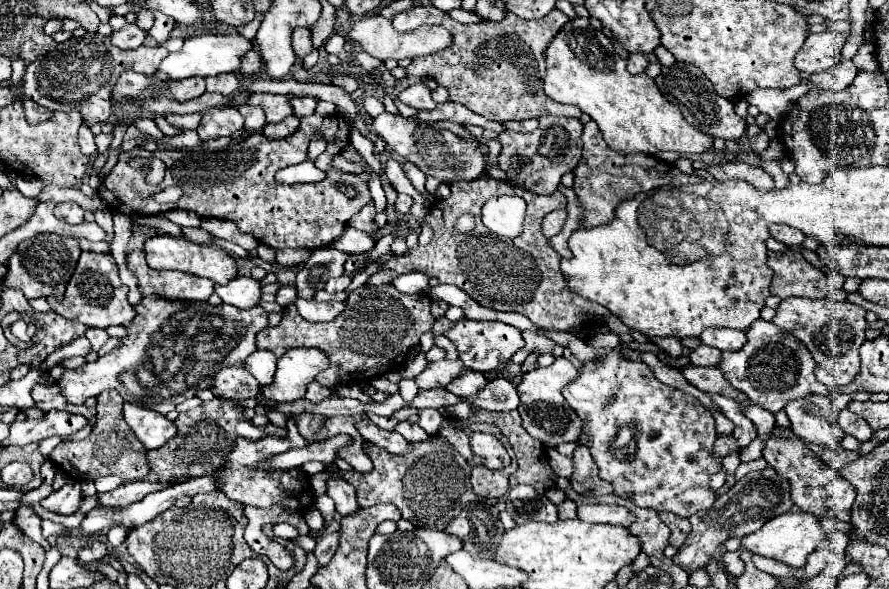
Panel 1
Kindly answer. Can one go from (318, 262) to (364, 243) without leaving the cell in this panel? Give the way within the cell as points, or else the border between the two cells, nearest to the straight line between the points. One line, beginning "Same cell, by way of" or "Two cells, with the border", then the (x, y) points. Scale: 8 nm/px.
Two cells, with the border (329, 247), (335, 248), (336, 250), (345, 252), (349, 255)

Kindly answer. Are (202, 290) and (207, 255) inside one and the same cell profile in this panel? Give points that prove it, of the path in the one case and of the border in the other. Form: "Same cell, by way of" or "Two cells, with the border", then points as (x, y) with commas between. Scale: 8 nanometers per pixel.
Two cells, with the border (144, 249), (150, 268), (161, 271), (186, 272), (186, 274), (210, 279), (215, 285)

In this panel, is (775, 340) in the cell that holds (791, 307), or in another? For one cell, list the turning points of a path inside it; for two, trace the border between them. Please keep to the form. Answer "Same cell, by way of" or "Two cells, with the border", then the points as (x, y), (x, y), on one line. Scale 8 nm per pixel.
Two cells, with the border (773, 321), (779, 326), (779, 329), (782, 329), (784, 332), (790, 332), (800, 342), (803, 342), (804, 346), (810, 349), (812, 356)

